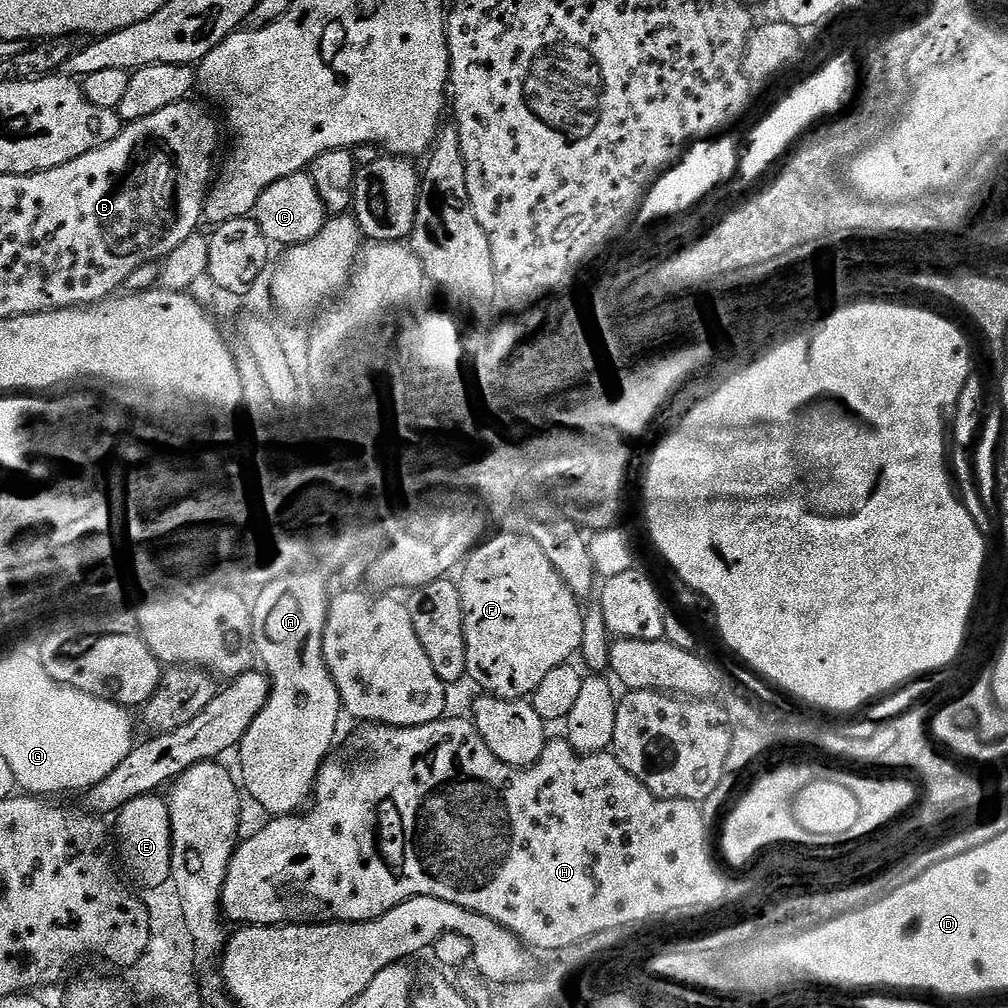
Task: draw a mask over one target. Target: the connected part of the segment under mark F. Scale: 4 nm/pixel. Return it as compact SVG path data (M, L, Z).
M504 532L501 536L488 538L472 548L458 572L466 638L466 676L484 688L480 690L489 696L522 700L538 690L542 678L546 678L554 666L569 663L572 655L575 657L581 651L584 608L530 535Z

